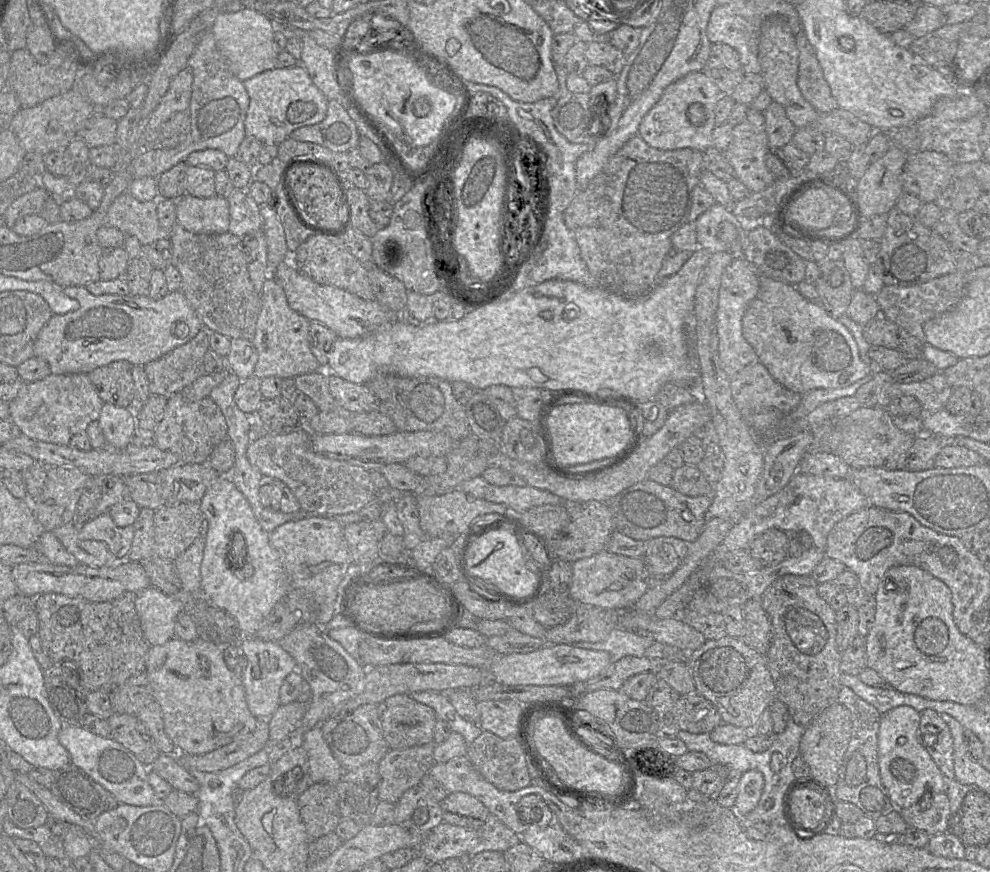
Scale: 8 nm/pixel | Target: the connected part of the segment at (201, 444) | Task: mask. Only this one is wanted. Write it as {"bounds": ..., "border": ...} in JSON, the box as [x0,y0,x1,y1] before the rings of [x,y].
{"bounds":[148,393,227,464],"border":[[[176,393],[167,399],[160,422],[148,436],[151,443],[177,455],[182,463],[206,464],[213,449],[227,438],[227,424],[221,409],[210,397],[188,401],[182,393]]]}

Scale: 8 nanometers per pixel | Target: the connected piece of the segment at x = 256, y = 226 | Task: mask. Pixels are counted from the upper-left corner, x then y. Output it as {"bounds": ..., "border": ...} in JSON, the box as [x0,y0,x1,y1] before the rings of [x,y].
{"bounds":[227,189,262,238],"border":[[[235,189],[227,198],[229,202],[229,232],[240,238],[249,233],[262,230],[261,206],[246,190]]]}

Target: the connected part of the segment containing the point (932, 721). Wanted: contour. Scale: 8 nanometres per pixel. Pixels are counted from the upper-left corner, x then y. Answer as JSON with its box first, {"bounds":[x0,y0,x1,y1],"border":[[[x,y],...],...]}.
{"bounds":[919,709,955,779],"border":[[[932,709],[920,712],[919,739],[945,779],[955,779],[953,737],[948,724],[939,713]]]}

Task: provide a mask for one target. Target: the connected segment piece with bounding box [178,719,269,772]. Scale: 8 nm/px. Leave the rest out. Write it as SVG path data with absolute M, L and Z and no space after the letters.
M258 719L256 728L244 737L203 755L178 754L186 769L218 772L229 768L267 746L269 725L267 719Z

